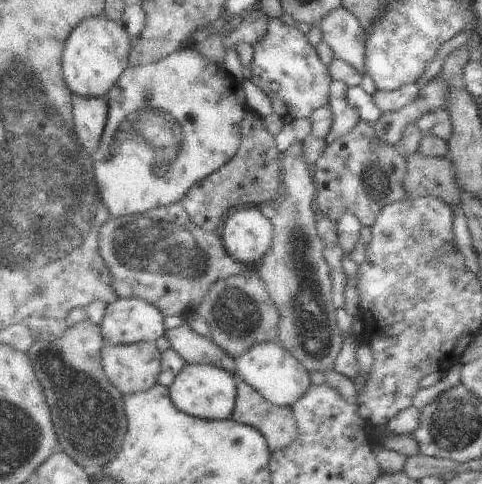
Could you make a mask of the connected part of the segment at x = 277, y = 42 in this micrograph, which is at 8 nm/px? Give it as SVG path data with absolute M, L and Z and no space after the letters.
M281 18L271 21L268 37L257 47L251 79L273 99L276 113L296 118L312 118L321 107L330 104L332 87L336 80L331 66L322 61L307 33L286 24Z

